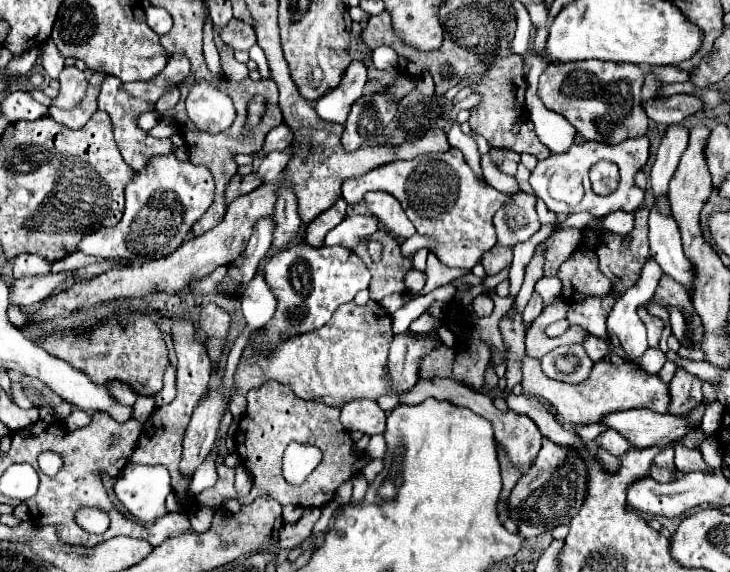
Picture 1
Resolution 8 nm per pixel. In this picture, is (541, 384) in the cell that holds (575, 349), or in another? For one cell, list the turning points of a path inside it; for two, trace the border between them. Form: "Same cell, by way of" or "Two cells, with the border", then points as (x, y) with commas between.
Two cells, with the border (540, 359), (542, 370), (548, 378), (571, 385), (581, 384), (588, 380), (595, 363)

